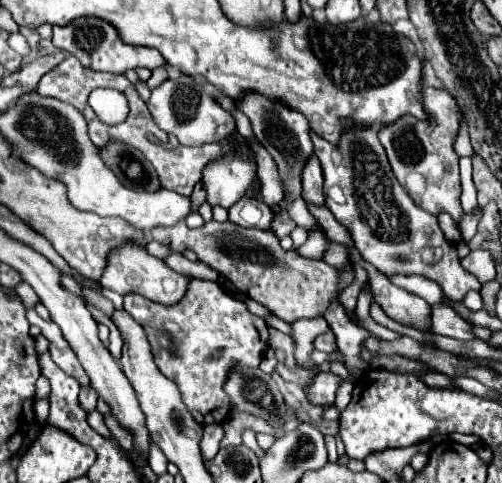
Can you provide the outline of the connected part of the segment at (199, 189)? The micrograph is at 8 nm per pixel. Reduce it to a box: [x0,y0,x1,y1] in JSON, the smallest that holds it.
[191,184,206,213]

